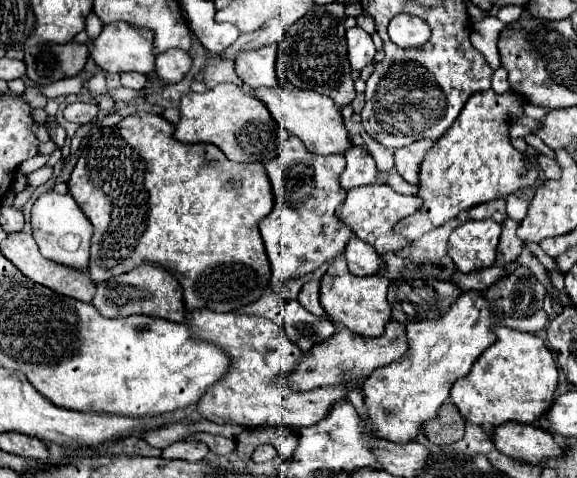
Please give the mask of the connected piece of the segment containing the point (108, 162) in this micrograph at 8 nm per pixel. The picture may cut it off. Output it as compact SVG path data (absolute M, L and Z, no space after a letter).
M138 112L126 116L118 126L94 132L68 180L68 190L94 226L88 274L100 284L140 264L154 264L172 274L182 290L190 312L212 310L230 312L256 302L262 288L270 286L272 268L262 248L258 222L274 208L274 188L260 162L230 162L212 144L184 144L174 136L174 126L162 116Z

